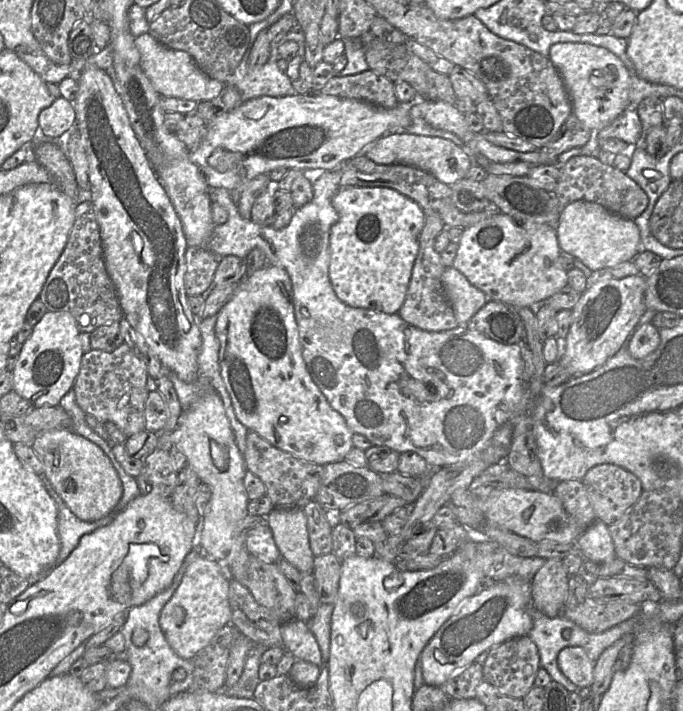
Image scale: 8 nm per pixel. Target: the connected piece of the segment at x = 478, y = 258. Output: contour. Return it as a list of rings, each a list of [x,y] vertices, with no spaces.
[[[498,213],[464,229],[452,267],[484,292],[488,301],[536,308],[568,285],[567,272],[558,266],[560,254],[556,229],[546,224],[517,222]]]

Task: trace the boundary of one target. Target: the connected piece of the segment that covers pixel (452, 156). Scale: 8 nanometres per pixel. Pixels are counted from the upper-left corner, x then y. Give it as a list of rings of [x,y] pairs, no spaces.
[[[410,133],[383,136],[373,144],[366,157],[380,165],[405,164],[424,170],[439,181],[451,186],[466,178],[467,172],[474,164],[473,157],[454,142],[441,138],[415,135]]]

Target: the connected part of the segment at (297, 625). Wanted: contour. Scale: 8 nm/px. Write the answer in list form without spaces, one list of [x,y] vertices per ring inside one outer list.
[[[297,618],[281,623],[283,647],[296,660],[323,666],[323,659],[317,640],[306,622]]]

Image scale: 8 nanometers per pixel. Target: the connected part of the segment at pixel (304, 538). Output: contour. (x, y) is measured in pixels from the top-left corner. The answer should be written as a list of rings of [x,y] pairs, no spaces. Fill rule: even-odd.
[[[273,508],[266,517],[281,558],[300,572],[313,572],[315,556],[310,548],[303,509]]]

